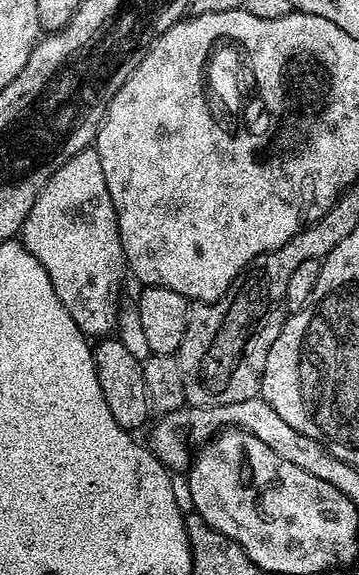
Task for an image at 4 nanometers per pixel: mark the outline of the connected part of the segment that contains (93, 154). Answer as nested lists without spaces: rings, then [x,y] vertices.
[[[83,146],[75,155],[65,156],[52,177],[48,177],[24,221],[20,242],[25,245],[28,253],[32,253],[32,257],[40,261],[40,265],[44,265],[44,273],[48,273],[48,281],[52,281],[52,289],[56,297],[60,297],[60,305],[68,309],[68,317],[76,321],[83,335],[106,337],[117,328],[120,312],[118,286],[122,283],[122,271],[124,275],[122,242],[116,209],[104,181],[104,169],[100,166],[100,157],[93,146]]]

